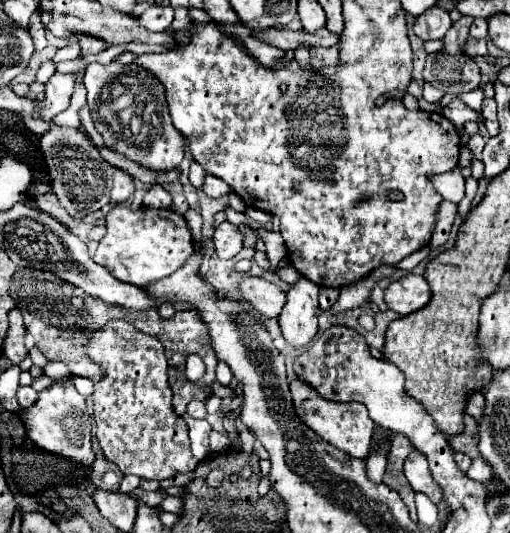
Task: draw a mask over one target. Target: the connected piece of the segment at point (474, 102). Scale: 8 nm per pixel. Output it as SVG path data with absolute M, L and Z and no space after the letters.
M479 86L478 88L476 88L476 90L458 94L458 98L465 102L465 104L467 104L470 108L480 113L485 97L482 87Z

